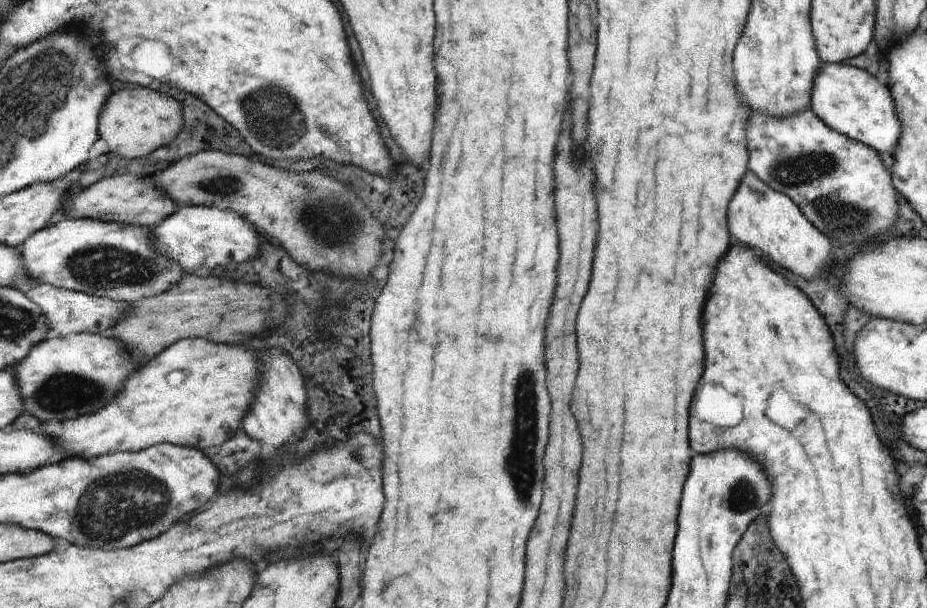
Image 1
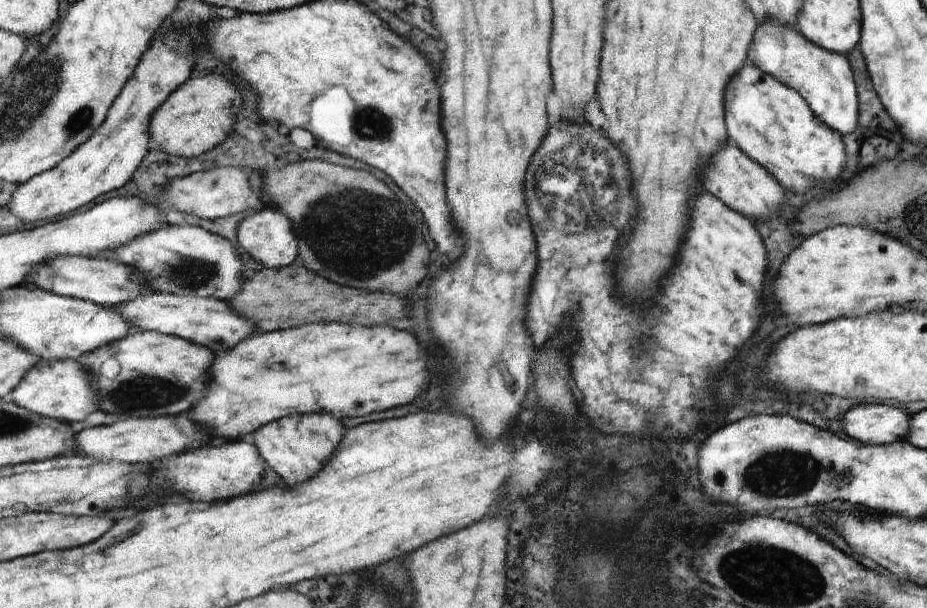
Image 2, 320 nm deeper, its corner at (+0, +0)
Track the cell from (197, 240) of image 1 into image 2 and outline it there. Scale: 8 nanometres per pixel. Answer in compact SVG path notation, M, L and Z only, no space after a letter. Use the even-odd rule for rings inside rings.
M265 208L247 216L238 226L238 240L256 262L271 269L284 268L297 262L300 257L296 230L286 213L280 209Z

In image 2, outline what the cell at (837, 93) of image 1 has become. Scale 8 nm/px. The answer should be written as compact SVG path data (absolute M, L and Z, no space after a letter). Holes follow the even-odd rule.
M766 19L757 28L748 52L748 61L801 93L814 115L826 121L831 129L848 134L856 128L859 111L857 88L852 67L845 55L820 48L794 27Z

